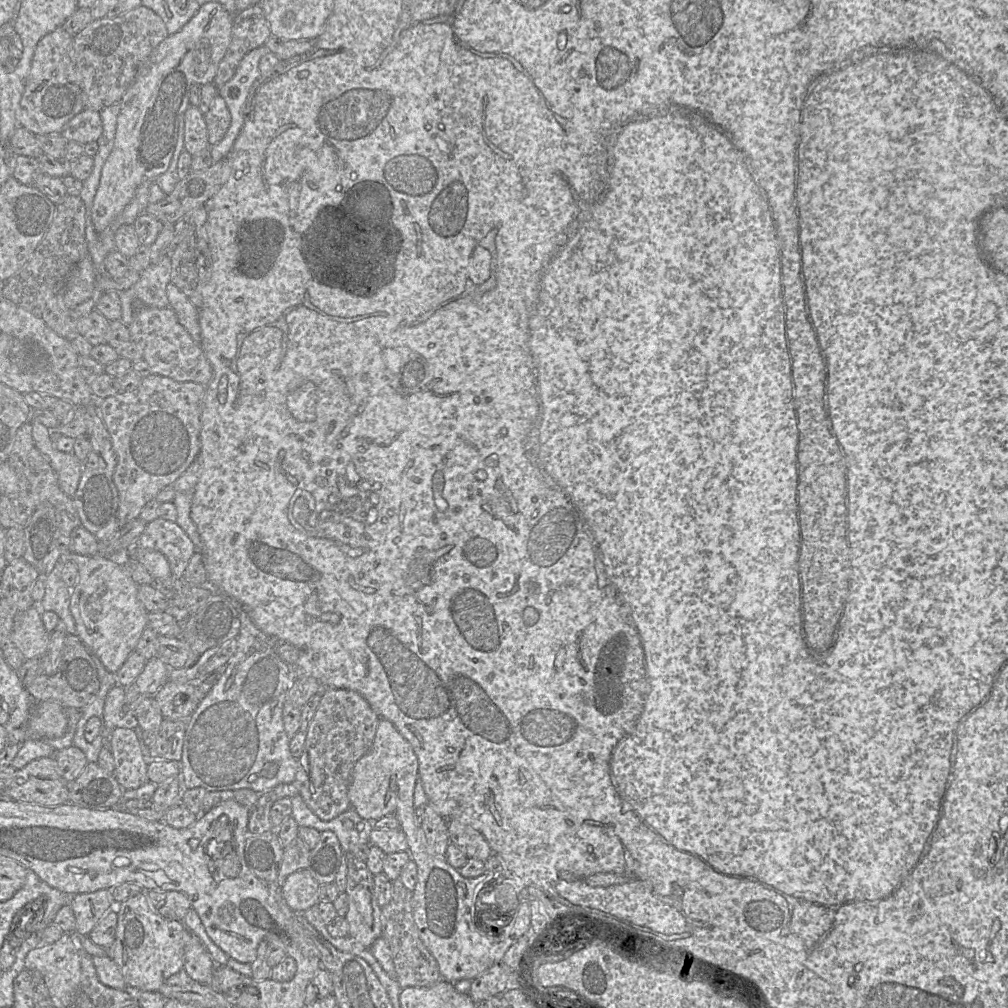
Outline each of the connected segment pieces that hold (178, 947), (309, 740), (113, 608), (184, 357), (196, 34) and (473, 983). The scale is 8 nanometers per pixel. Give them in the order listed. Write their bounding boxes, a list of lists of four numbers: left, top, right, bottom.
[[65,894,185,992],[294,688,380,821],[62,554,148,674],[128,303,213,385],[89,1,233,234],[453,962,513,1002]]

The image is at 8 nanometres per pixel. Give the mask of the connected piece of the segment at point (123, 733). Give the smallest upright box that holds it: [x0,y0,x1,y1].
[106,726,149,789]

